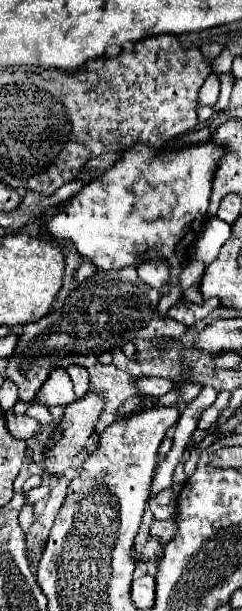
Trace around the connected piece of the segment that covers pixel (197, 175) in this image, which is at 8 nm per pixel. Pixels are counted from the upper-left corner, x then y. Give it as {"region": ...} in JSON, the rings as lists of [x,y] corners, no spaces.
{"region":[[[212,141],[182,147],[180,151],[154,151],[150,145],[134,145],[124,151],[122,159],[100,175],[94,183],[86,185],[76,197],[70,199],[70,205],[60,215],[54,215],[48,223],[40,225],[40,231],[58,239],[72,241],[80,255],[90,259],[98,269],[120,269],[126,265],[140,265],[148,259],[166,259],[170,263],[170,277],[176,285],[176,277],[182,267],[190,261],[192,243],[202,233],[206,221],[208,199],[212,191],[212,177],[222,157],[222,147],[212,145]]]}

